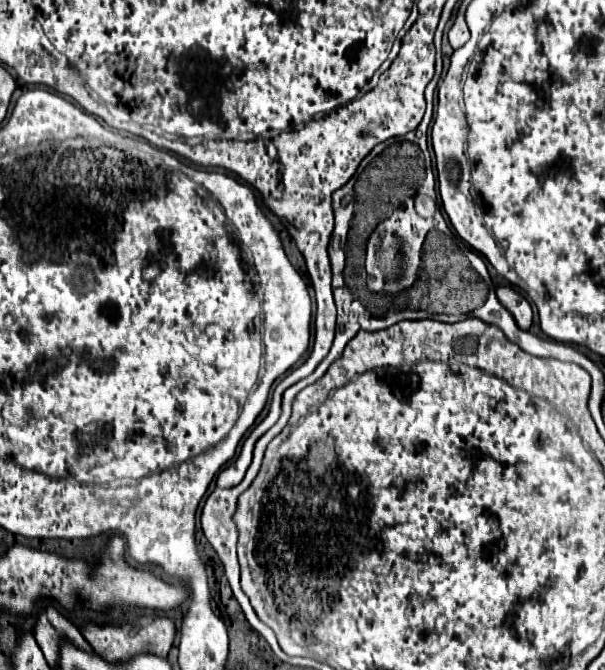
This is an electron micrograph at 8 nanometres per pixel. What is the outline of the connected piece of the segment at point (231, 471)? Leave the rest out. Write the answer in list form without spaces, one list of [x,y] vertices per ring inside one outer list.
[[[239,461],[235,465],[229,465],[227,469],[223,469],[216,480],[216,486],[221,489],[229,489],[235,487],[239,483]]]

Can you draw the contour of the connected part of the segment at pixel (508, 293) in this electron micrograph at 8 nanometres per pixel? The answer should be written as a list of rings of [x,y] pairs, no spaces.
[[[497,287],[497,299],[505,309],[511,311],[521,329],[527,331],[531,327],[531,317],[533,317],[531,305],[521,293],[517,293],[513,287]]]

